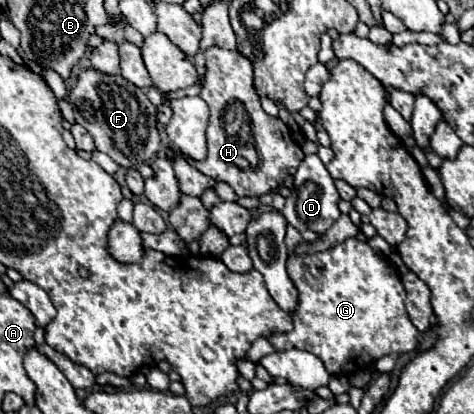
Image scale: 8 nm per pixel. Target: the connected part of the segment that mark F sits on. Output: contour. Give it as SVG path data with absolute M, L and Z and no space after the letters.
M84 70L68 94L68 102L76 112L76 122L92 134L96 150L108 154L122 168L138 168L142 162L150 162L158 152L156 106L146 98L146 90L126 82L126 78Z

